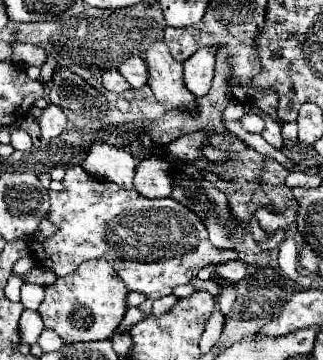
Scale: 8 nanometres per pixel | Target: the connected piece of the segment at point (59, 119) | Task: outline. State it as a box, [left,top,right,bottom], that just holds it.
[39,105,67,141]

